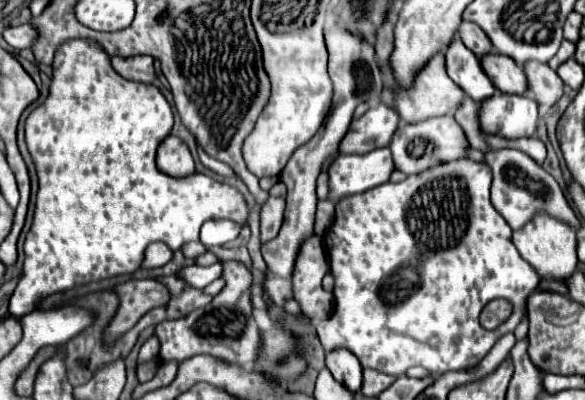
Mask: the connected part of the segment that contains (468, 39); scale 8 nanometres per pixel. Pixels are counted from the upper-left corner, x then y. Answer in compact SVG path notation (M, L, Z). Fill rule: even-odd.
M463 21L461 23L461 27L459 27L459 39L463 39L463 45L467 49L471 49L477 57L491 53L491 49L493 49L493 45L491 45L489 37L485 35L485 31L479 25L471 23L471 21Z

